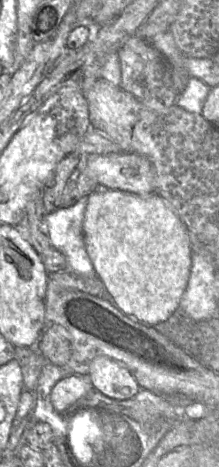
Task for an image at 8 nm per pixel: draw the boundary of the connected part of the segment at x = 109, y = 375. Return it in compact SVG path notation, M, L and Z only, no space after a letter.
M97 356L91 361L88 376L96 390L118 400L132 398L140 390L132 373L107 356Z

